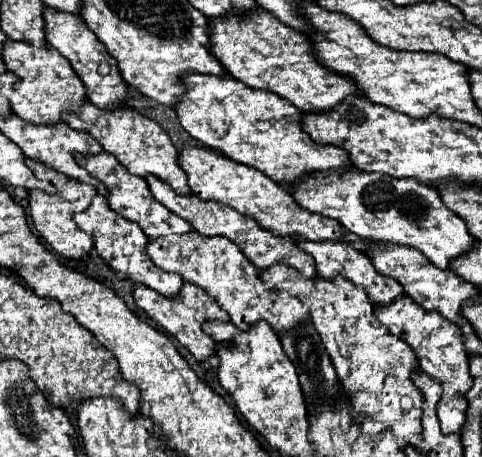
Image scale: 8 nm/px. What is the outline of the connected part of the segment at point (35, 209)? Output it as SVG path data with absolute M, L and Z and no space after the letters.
M42 165L42 175L52 175L52 185L56 187L56 193L54 195L48 195L48 193L42 193L42 191L34 191L30 193L30 217L32 217L32 223L36 227L36 231L42 235L42 239L46 239L54 251L58 251L60 255L68 257L68 259L80 259L84 255L90 253L94 241L88 233L84 233L76 223L74 223L74 213L78 211L84 211L88 209L92 197L96 195L96 189L92 185L86 185L86 183L80 183L80 181L74 181L72 177L66 177L64 173L58 173L58 171L52 171L50 167Z

